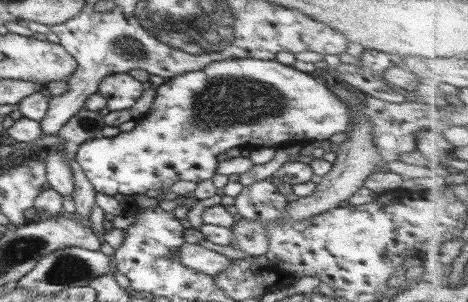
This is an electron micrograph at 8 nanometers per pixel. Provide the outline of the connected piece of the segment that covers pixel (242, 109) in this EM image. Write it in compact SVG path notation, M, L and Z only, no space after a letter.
M222 60L198 72L174 76L156 87L150 107L135 119L135 127L112 137L98 136L74 146L74 162L90 181L96 193L112 196L127 194L142 199L146 190L175 189L177 182L219 181L216 177L218 154L234 147L277 147L286 142L327 140L338 132L346 133L353 118L347 106L328 86L308 73L274 60Z

